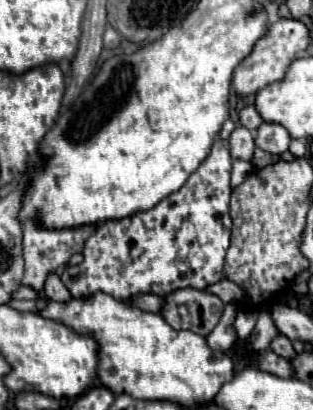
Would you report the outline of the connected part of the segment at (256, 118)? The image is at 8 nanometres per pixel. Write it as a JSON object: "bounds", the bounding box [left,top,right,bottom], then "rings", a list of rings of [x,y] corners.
{"bounds":[240,105,264,131],"rings":[[[248,105],[248,107],[244,107],[244,109],[240,111],[240,123],[242,123],[246,129],[256,131],[264,121],[262,121],[262,117],[258,115],[256,107],[254,107],[254,105]]]}

